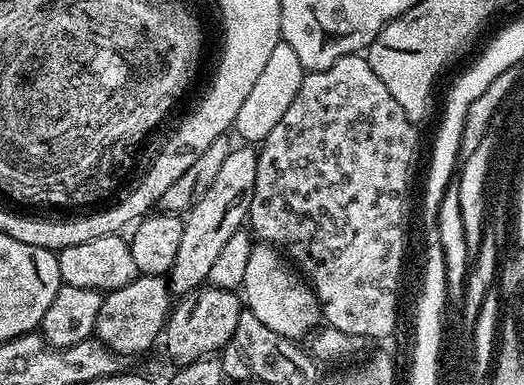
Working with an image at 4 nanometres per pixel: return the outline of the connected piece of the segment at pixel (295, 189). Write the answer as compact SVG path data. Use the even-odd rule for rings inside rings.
M357 54L355 56L347 56L346 58L338 58L338 62L334 62L334 66L330 66L326 70L307 73L302 86L298 86L298 95L295 96L294 102L290 102L290 107L287 108L286 114L282 114L282 119L274 126L274 130L270 130L270 134L266 134L266 138L259 145L256 154L258 158L258 175L254 182L254 198L250 198L250 210L248 211L246 221L247 227L257 241L271 244L277 252L287 257L299 269L304 279L311 284L312 290L316 293L316 297L320 303L320 315L327 327L333 328L334 330L342 330L342 334L358 336L365 341L384 340L396 328L396 303L400 300L400 271L404 268L404 243L408 240L408 183L412 180L412 163L416 160L416 147L420 144L420 136L416 133L416 128L417 125L410 118L406 118L402 106L398 106L398 101L390 95L390 90L386 90L386 85L382 82L382 78L378 78L378 74L374 74L367 55Z

